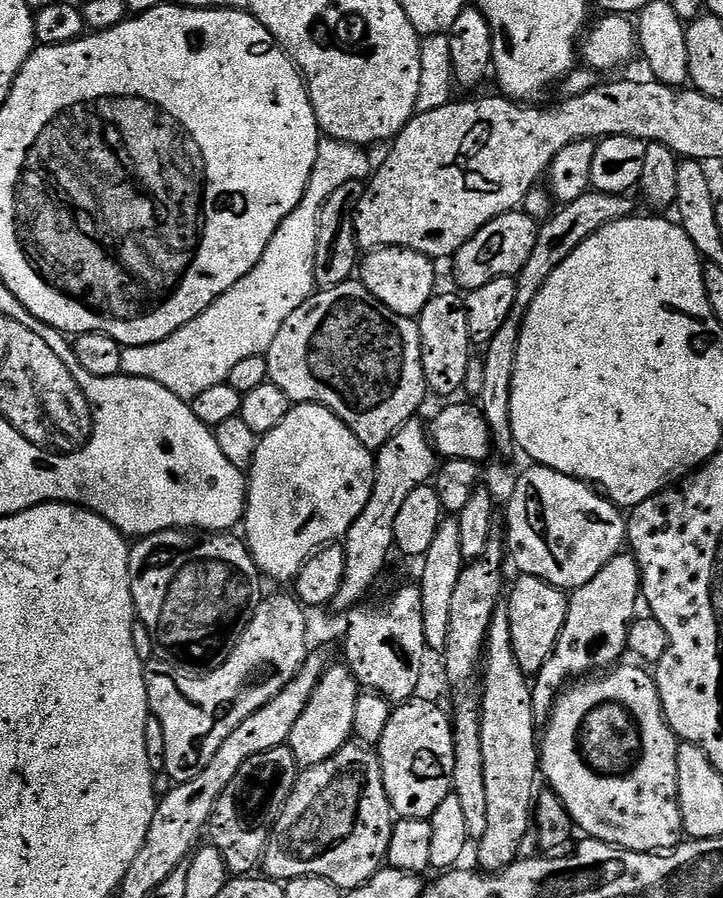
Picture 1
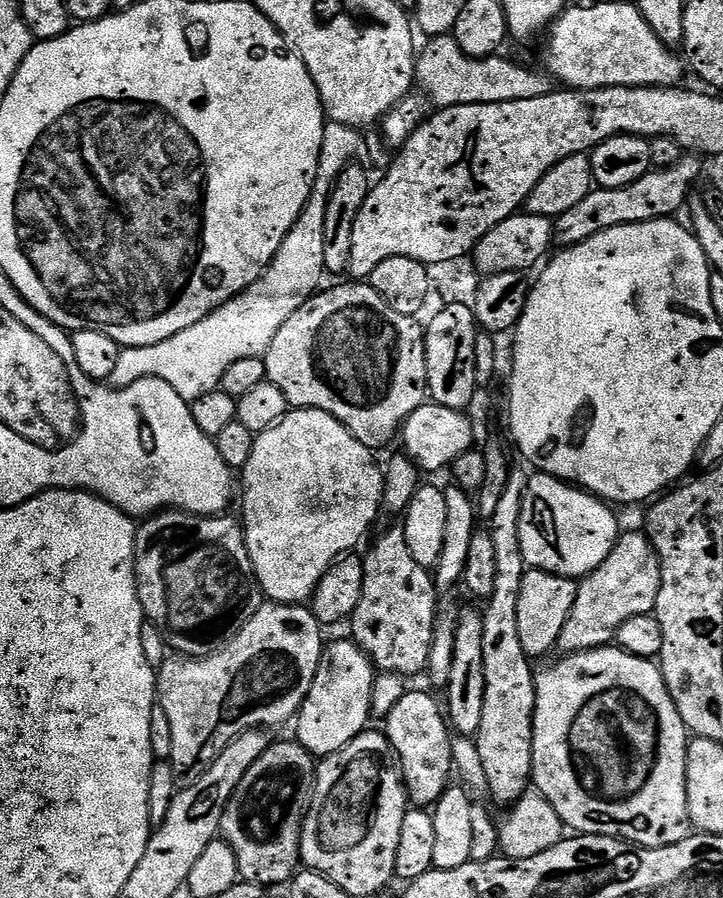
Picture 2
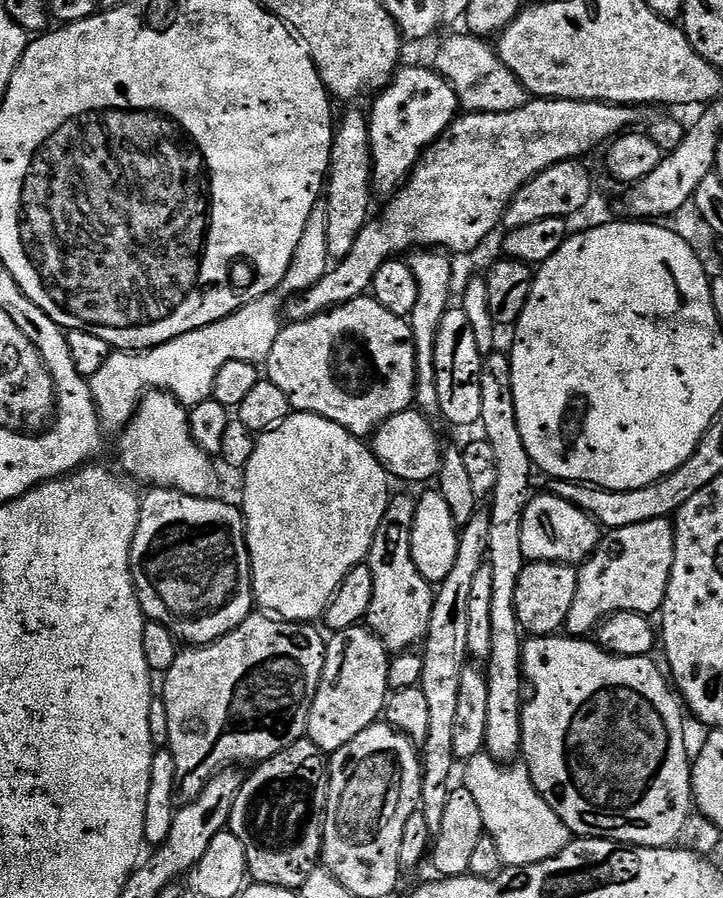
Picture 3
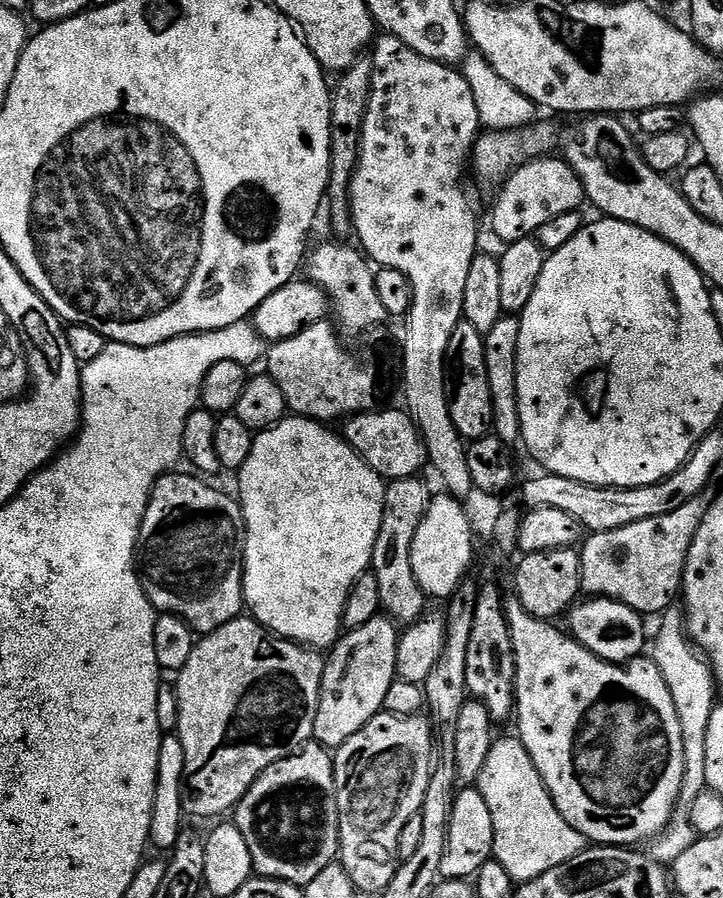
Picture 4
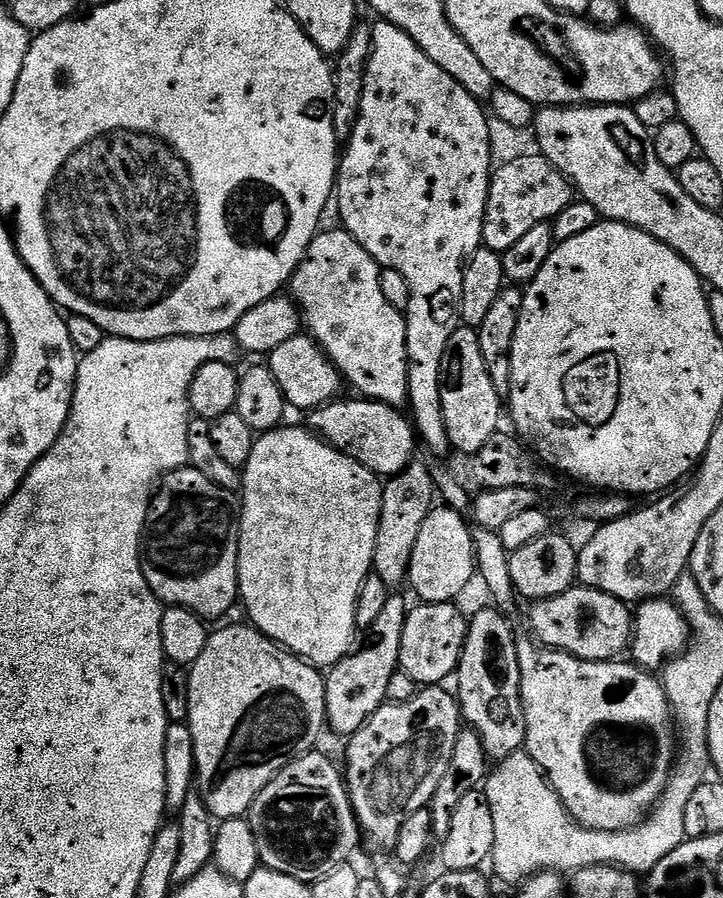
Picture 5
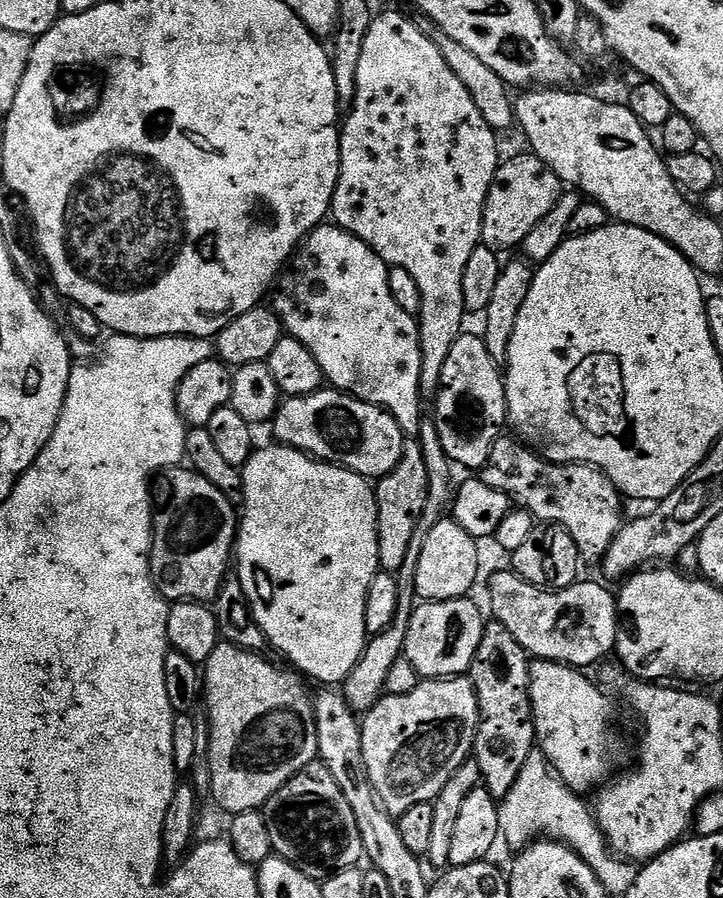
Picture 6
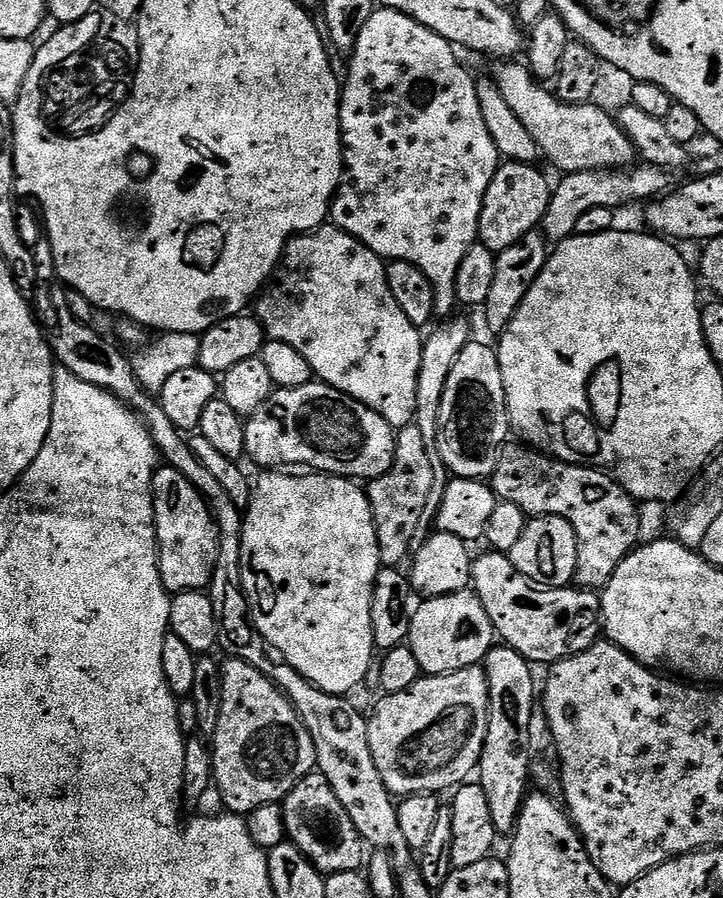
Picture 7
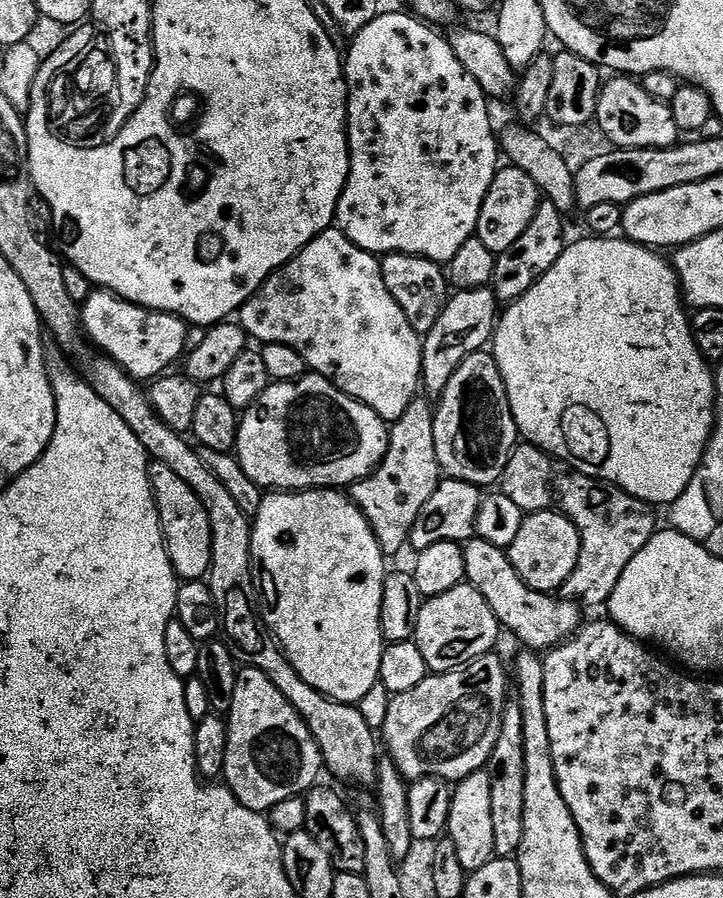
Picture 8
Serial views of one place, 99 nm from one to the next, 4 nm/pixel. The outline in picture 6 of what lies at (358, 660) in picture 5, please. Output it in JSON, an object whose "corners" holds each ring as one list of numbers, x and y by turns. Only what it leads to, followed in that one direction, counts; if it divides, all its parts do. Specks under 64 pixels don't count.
{"corners":[[421,419,418,443,422,450,422,458,426,462,426,474,428,475,426,506,424,507,424,513,416,521,411,558,406,562,402,562,399,572,395,573,400,593,398,594,398,610,394,622,385,632,369,639,368,643,364,645,364,652,360,656,360,661,344,679,342,691,345,698,348,699,349,706,354,710,370,709,380,701,381,696,385,695,384,687,386,686,386,678,390,674,390,666,394,666,394,662,401,659,404,651,404,635,410,626,410,618,414,611,414,605,418,600,416,595,418,566,415,560,422,558,422,546,426,542,426,534,430,534,430,530,434,530,434,526,438,526,440,519,449,511,450,501,454,496,454,484,448,481,452,476,451,470,453,471,453,469,450,467,446,450,442,450,442,442,438,438,435,419]]}

